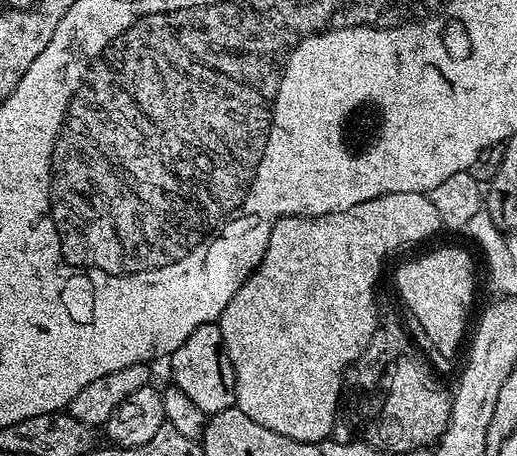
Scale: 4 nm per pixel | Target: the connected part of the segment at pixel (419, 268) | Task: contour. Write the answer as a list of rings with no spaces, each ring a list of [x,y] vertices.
[[[442,247],[439,251],[430,251],[419,259],[410,259],[394,275],[394,287],[402,298],[404,306],[410,310],[412,318],[418,322],[422,335],[442,355],[454,355],[458,346],[468,335],[466,322],[470,319],[470,310],[474,307],[474,259],[462,247]]]

